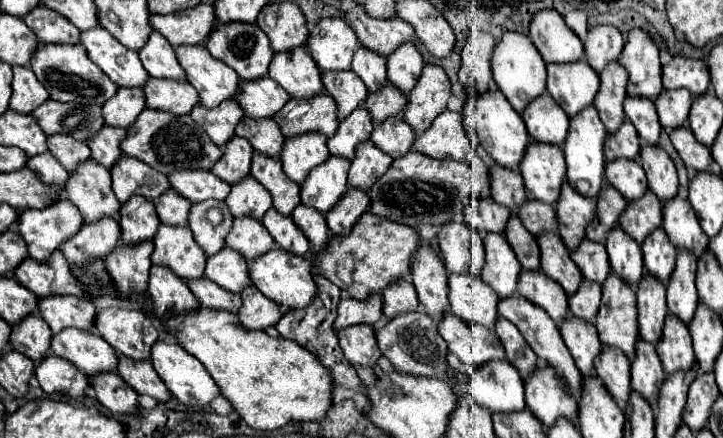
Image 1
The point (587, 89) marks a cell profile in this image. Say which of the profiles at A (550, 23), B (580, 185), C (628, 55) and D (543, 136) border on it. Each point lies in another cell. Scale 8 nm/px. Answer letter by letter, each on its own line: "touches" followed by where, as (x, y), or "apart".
A: touches (565, 63)
B: touches (581, 111)
C: apart
D: touches (557, 103)

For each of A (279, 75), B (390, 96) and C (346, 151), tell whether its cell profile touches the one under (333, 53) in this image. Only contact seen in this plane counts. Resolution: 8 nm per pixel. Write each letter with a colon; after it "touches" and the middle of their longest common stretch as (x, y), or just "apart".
A: touches (312, 58)
B: apart
C: apart

